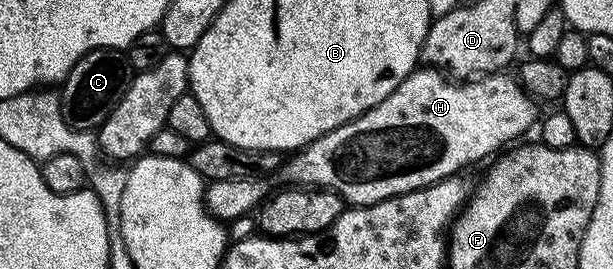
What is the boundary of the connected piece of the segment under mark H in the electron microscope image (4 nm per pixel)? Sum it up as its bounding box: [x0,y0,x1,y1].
[281,69,541,207]

